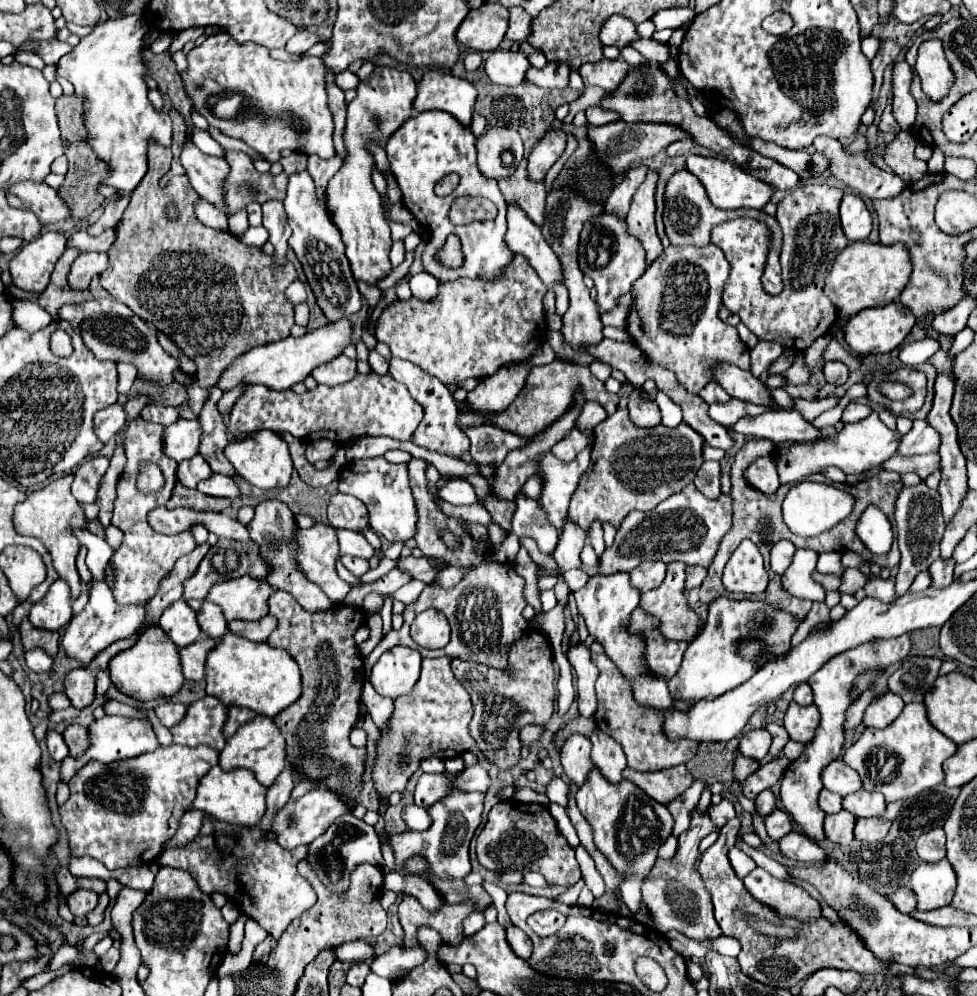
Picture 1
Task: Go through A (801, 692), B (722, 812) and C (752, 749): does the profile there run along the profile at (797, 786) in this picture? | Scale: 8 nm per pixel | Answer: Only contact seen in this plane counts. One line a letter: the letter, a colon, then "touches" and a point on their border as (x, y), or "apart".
A: touches (811, 690)
B: apart
C: apart

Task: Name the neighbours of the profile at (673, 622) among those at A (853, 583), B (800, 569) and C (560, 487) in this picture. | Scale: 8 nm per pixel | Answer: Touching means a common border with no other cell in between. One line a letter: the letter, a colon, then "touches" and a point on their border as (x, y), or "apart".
A: apart
B: apart
C: apart

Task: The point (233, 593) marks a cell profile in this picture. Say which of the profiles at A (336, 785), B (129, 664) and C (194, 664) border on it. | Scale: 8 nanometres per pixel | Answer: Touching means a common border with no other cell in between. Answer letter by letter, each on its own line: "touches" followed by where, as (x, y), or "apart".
A: touches (267, 601)
B: apart
C: apart

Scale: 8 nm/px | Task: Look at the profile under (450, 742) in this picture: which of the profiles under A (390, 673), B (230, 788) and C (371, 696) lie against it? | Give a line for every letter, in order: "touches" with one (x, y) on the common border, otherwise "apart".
A: touches (414, 684)
B: apart
C: touches (390, 717)

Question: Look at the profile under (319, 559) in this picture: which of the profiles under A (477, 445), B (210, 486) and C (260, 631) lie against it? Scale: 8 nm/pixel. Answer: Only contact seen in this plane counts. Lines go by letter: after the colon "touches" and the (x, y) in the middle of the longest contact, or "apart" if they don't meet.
A: apart
B: apart
C: apart

